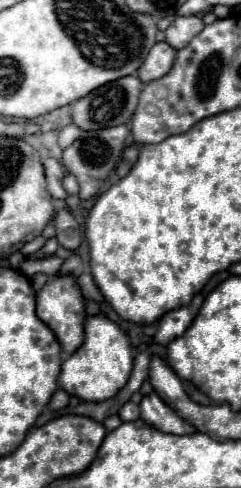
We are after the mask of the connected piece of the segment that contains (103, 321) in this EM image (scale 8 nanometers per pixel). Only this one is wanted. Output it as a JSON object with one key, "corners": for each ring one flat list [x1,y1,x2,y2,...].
{"corners":[[88,316,84,322,84,334,84,344,62,364,58,386,84,402,104,402,116,396,130,378,132,350,128,336,106,316]]}

